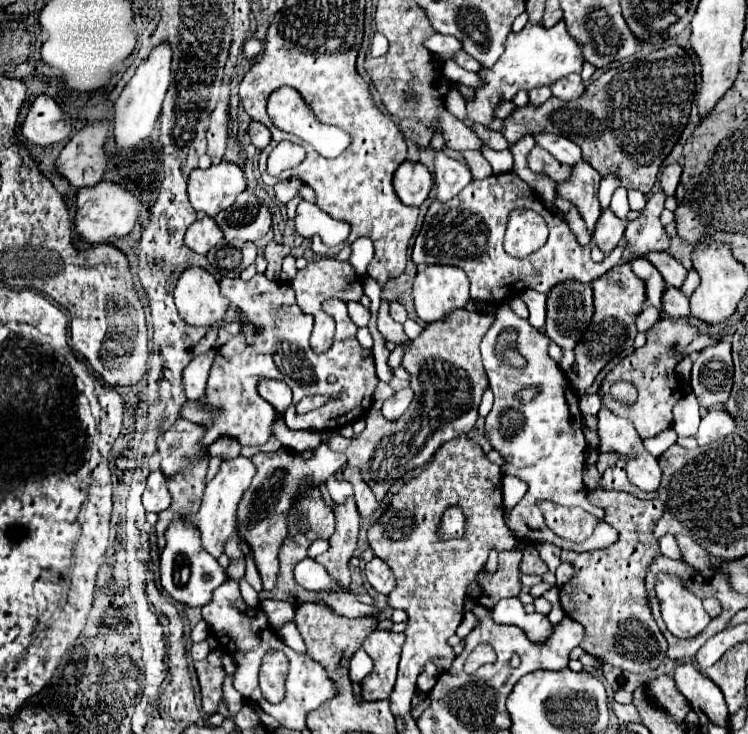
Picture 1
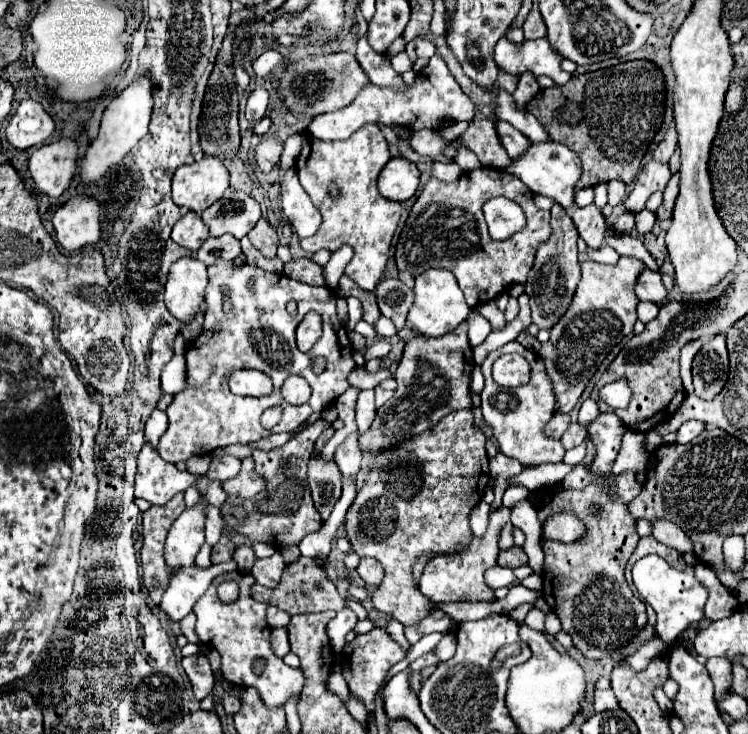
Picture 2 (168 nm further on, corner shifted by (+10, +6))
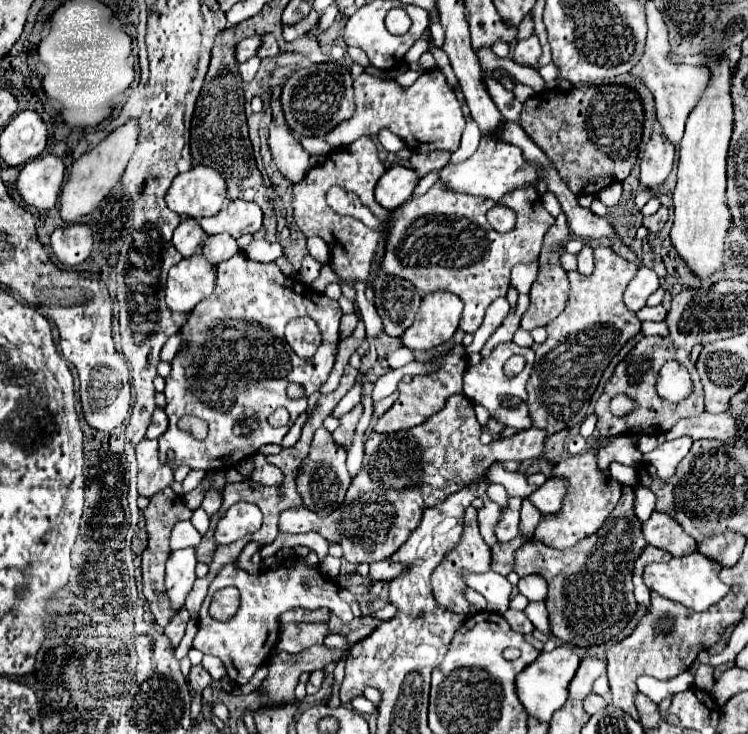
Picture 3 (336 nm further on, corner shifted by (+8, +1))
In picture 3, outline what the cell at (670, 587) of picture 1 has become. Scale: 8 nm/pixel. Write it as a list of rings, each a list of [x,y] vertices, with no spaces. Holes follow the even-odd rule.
[[[696,551],[686,557],[674,557],[668,563],[648,565],[644,569],[644,583],[650,591],[662,593],[664,597],[668,597],[672,601],[680,601],[682,605],[686,605],[694,611],[706,611],[708,607],[718,603],[730,591],[730,587],[720,581],[720,577],[718,577],[720,571],[722,571],[722,565],[716,559],[710,559]]]

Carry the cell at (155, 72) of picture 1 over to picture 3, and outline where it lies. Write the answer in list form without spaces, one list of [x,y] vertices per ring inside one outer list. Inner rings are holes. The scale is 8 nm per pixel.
[[[130,121],[112,131],[100,145],[96,145],[92,151],[84,153],[78,161],[74,161],[60,193],[60,217],[64,223],[68,225],[78,223],[84,215],[92,213],[100,205],[100,201],[110,193],[110,189],[120,181],[126,163],[136,149],[136,137],[138,137],[138,123]]]

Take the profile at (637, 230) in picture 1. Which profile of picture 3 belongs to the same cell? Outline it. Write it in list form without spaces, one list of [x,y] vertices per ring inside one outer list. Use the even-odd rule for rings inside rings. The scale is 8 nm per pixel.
[[[654,119],[652,137],[646,143],[646,149],[640,161],[640,185],[650,187],[652,191],[656,191],[664,183],[674,163],[674,145],[662,135],[664,135],[662,125],[658,123],[658,119]]]

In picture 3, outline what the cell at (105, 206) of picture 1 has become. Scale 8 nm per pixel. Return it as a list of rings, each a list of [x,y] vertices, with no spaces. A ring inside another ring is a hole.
[[[66,225],[52,233],[50,247],[60,263],[76,267],[84,263],[92,251],[92,231],[86,225]]]

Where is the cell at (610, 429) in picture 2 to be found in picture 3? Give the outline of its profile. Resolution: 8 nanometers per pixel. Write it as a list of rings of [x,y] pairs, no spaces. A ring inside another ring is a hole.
[[[624,487],[618,505],[606,517],[598,533],[564,551],[550,549],[540,541],[526,541],[514,555],[514,571],[520,577],[536,573],[548,581],[544,603],[552,635],[578,647],[592,647],[618,635],[626,627],[630,615],[634,615],[632,567],[646,545],[648,541],[642,535],[642,523],[634,513],[634,491]]]

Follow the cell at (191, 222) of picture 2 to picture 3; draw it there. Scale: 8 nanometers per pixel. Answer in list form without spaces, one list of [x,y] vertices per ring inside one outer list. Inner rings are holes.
[[[184,219],[174,231],[172,245],[182,257],[190,257],[202,251],[202,243],[206,241],[206,237],[208,235],[204,233],[204,229],[198,225],[196,219]]]

